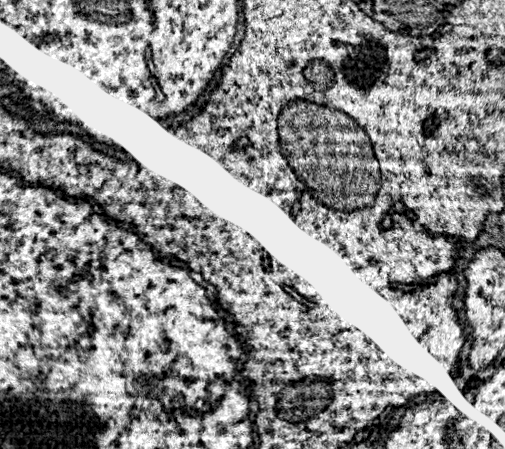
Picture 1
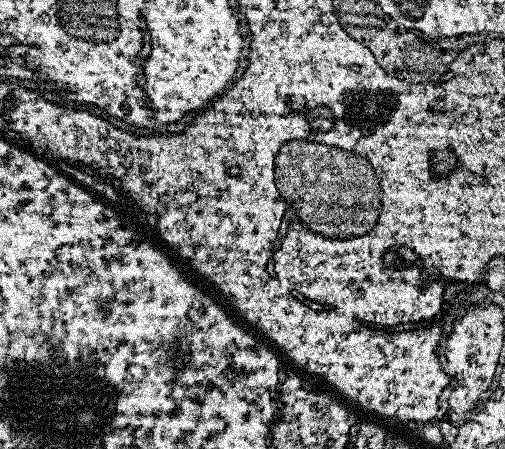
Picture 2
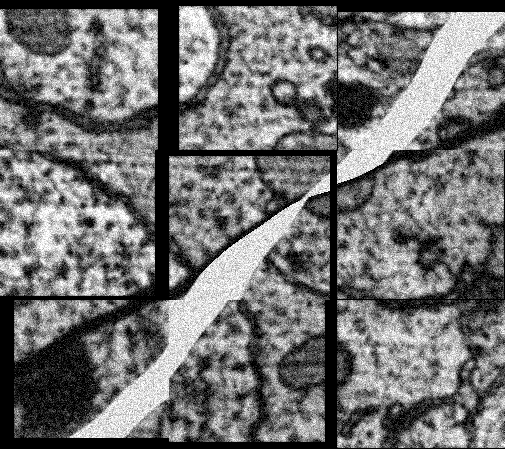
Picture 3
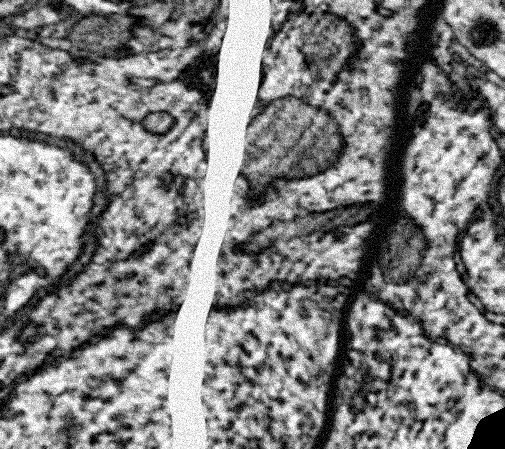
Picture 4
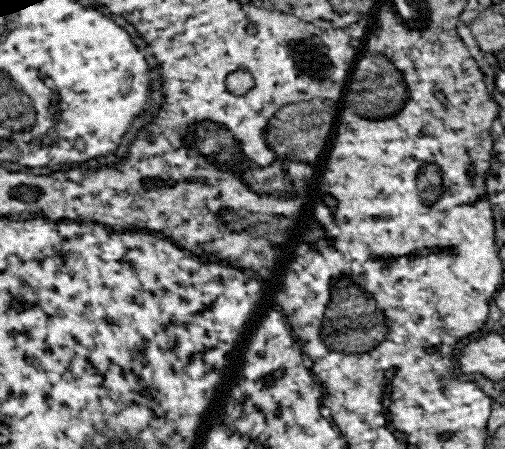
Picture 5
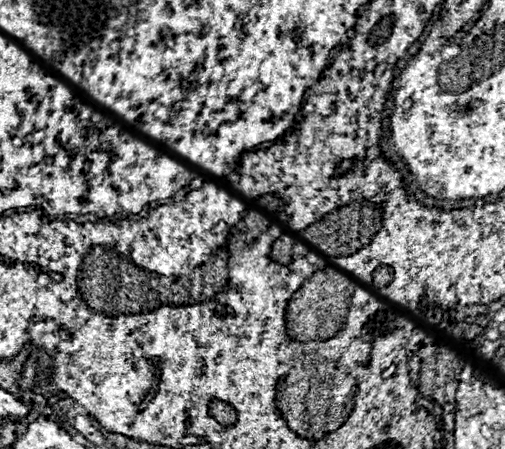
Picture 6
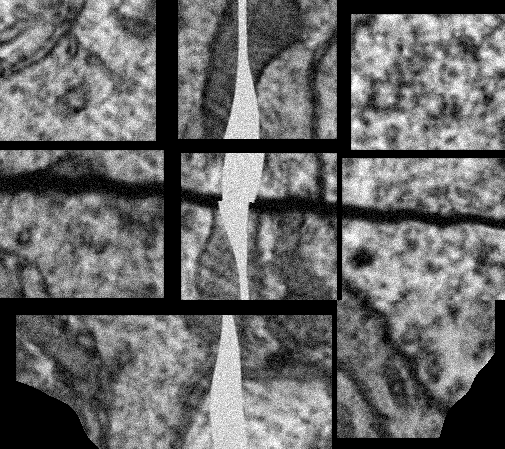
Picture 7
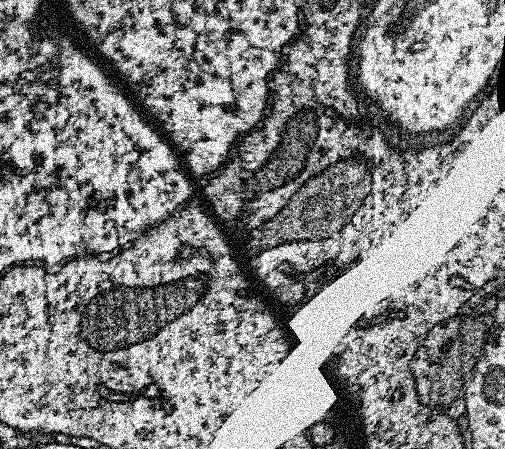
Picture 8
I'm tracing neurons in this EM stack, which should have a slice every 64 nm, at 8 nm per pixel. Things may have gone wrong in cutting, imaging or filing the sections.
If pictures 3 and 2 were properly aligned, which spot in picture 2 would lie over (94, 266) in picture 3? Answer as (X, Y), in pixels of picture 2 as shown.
(135, 245)

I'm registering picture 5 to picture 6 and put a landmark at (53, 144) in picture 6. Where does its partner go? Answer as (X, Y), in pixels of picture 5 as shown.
(264, 422)

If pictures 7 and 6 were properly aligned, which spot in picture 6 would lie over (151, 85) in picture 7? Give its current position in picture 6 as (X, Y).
(191, 342)

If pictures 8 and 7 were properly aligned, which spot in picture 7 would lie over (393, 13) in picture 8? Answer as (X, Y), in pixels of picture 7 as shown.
(353, 430)

